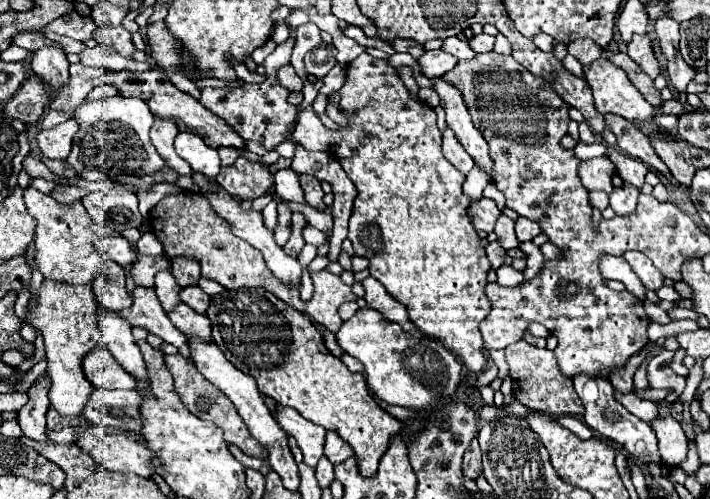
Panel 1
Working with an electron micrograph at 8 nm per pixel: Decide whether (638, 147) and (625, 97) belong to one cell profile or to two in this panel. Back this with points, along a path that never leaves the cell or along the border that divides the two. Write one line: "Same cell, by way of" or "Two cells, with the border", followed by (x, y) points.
Two cells, with the border (604, 115), (608, 113), (618, 114), (619, 116), (623, 116), (623, 118), (626, 118), (629, 122), (632, 122), (634, 125), (636, 125)

